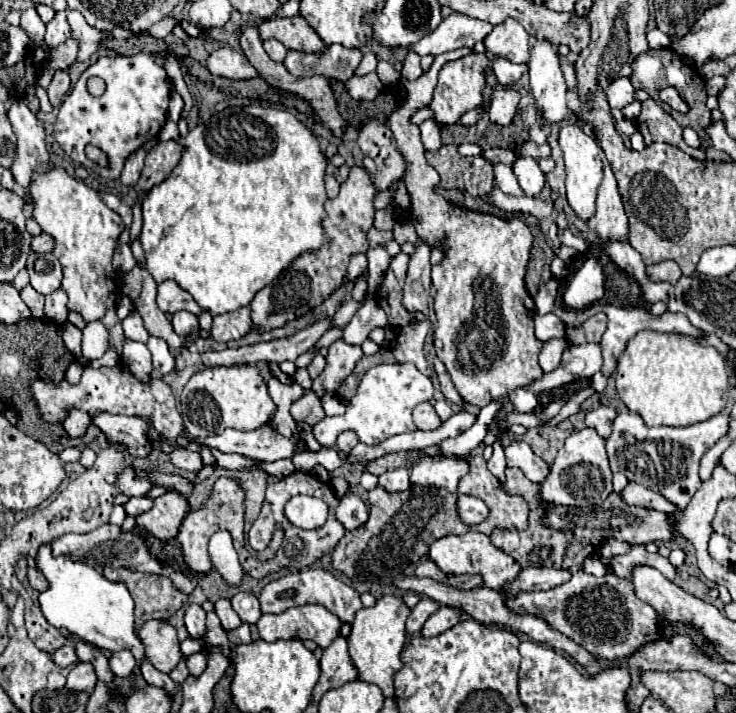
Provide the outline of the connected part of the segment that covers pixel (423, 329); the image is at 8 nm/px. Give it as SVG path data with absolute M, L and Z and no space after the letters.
M425 320L421 324L417 324L417 328L403 328L397 336L397 344L393 348L393 354L399 362L411 362L417 366L417 370L425 376L431 376L431 368L425 360L425 354L423 354L423 342L425 342L425 336L431 328L431 322Z

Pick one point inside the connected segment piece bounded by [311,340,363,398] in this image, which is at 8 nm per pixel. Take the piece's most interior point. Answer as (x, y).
(341, 358)

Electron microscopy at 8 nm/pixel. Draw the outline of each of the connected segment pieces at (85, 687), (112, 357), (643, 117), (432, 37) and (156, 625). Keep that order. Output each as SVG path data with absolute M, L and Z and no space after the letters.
M79 662L69 674L67 674L67 688L75 692L91 692L97 684L95 670L89 662Z
M111 346L99 360L91 360L89 366L93 368L101 368L101 366L117 366L119 364L119 354L115 352L115 348Z
M653 98L641 102L641 114L635 118L635 124L637 124L637 130L641 132L641 136L645 138L645 144L667 142L671 146L681 148L685 154L689 154L695 160L705 160L703 150L689 148L683 142L683 128Z
M451 12L429 36L421 38L417 44L409 46L407 50L417 52L419 56L425 56L425 54L437 56L437 54L465 48L465 46L473 48L489 32L491 32L489 22L459 14L459 12Z
M149 620L141 626L139 630L139 640L145 646L145 658L159 670L159 672L171 672L179 660L181 660L181 650L179 650L179 640L177 640L177 630L159 620Z

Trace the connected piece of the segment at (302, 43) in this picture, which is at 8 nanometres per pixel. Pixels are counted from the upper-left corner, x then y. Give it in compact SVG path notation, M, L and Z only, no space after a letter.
M301 16L267 20L265 24L259 26L259 34L261 40L269 40L269 38L279 40L287 50L299 50L309 54L321 54L325 50L323 40Z

